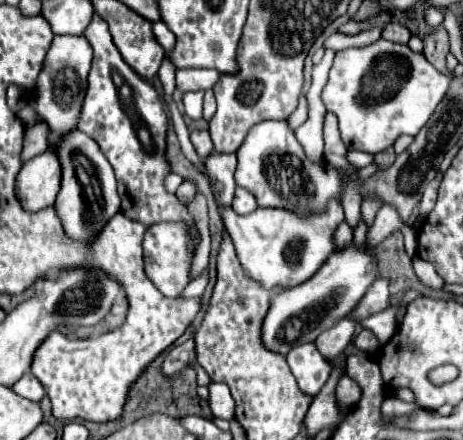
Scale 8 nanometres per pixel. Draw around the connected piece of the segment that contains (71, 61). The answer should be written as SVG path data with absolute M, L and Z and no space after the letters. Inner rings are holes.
M54 36L44 60L44 68L38 76L34 96L30 98L30 104L58 134L74 130L78 122L82 100L88 88L86 78L90 72L90 62L92 62L92 46L84 36Z

